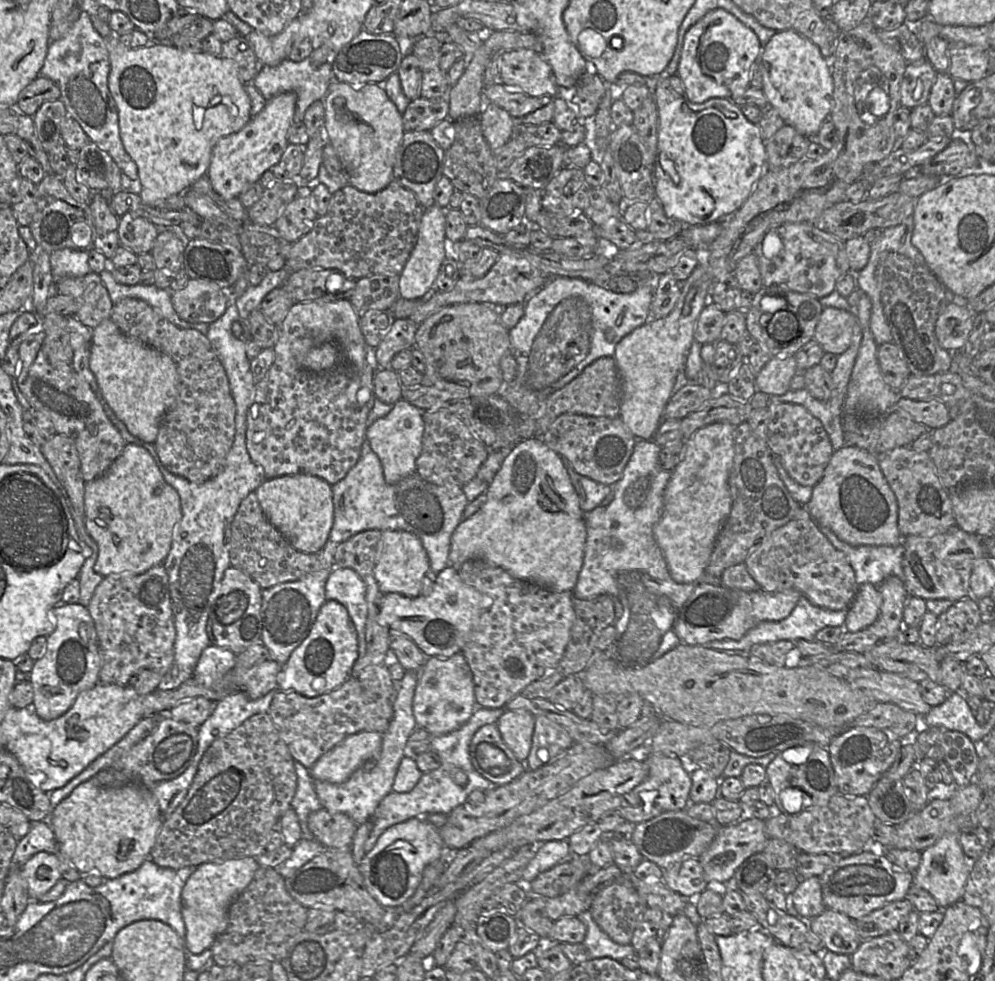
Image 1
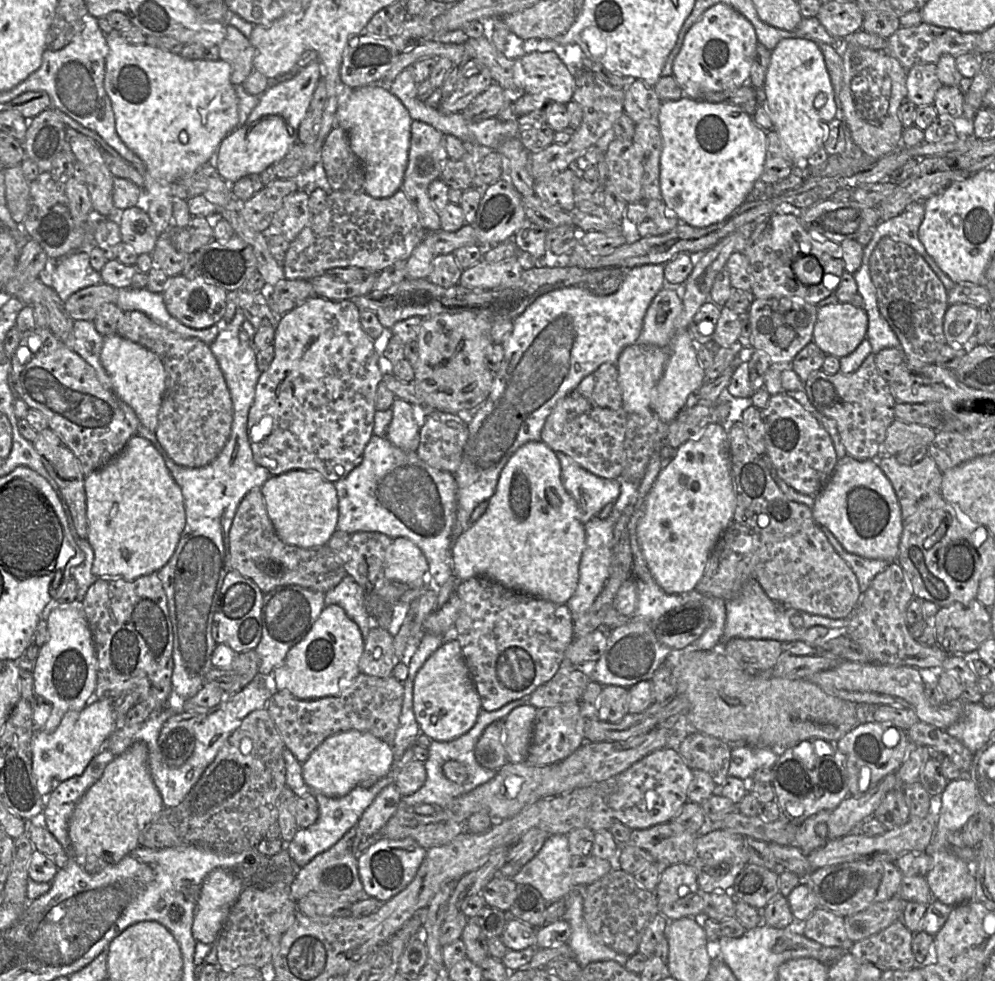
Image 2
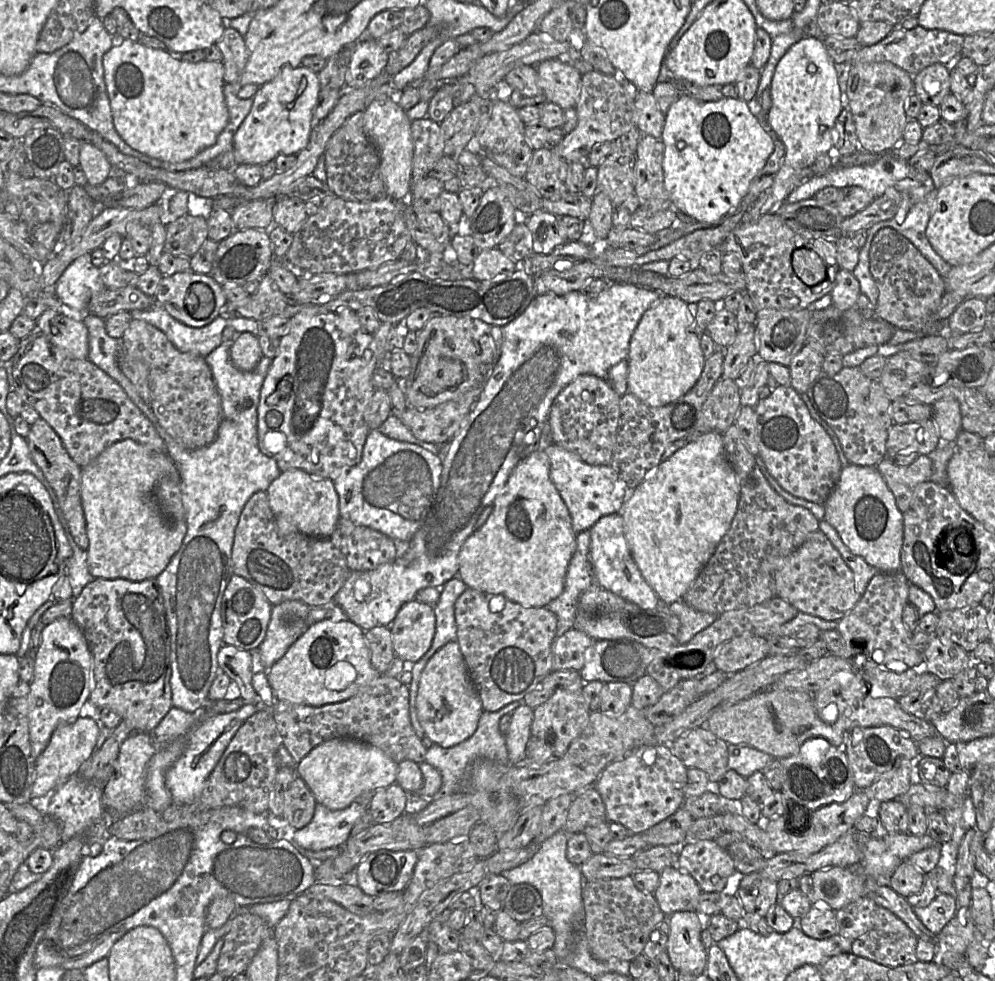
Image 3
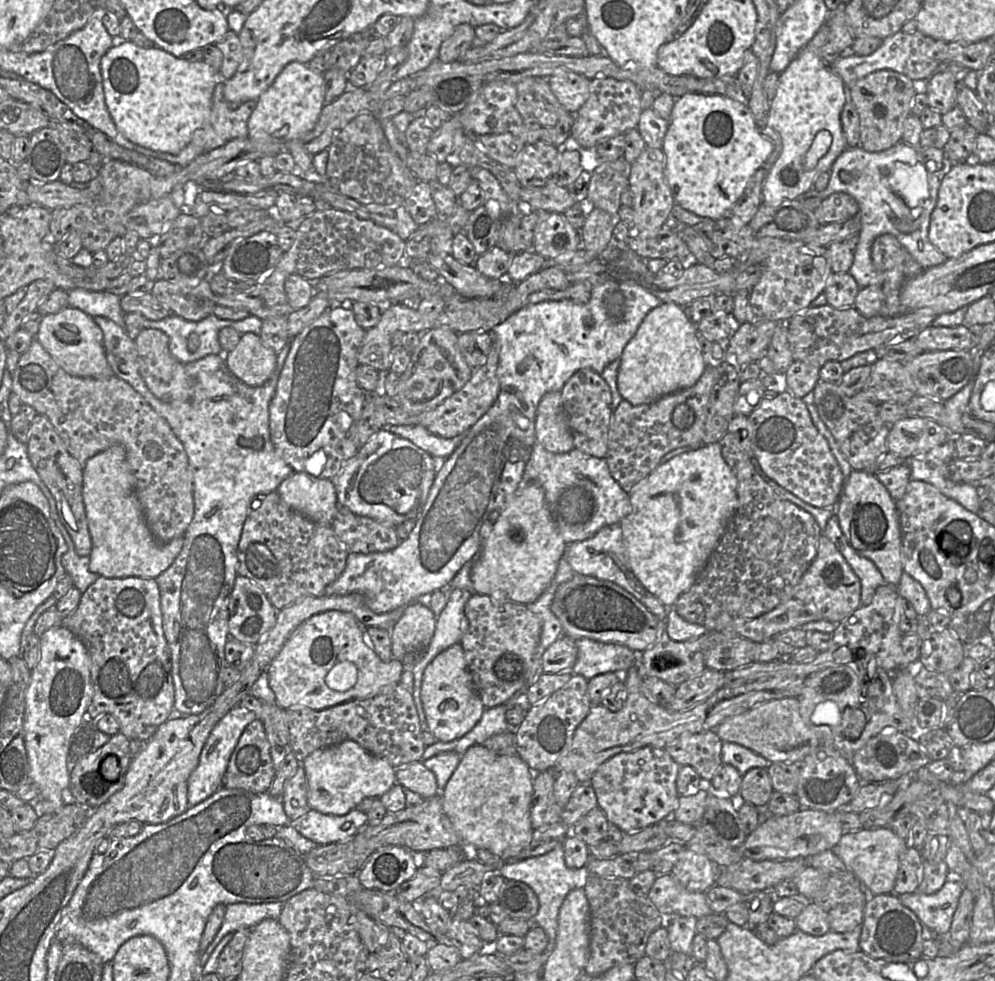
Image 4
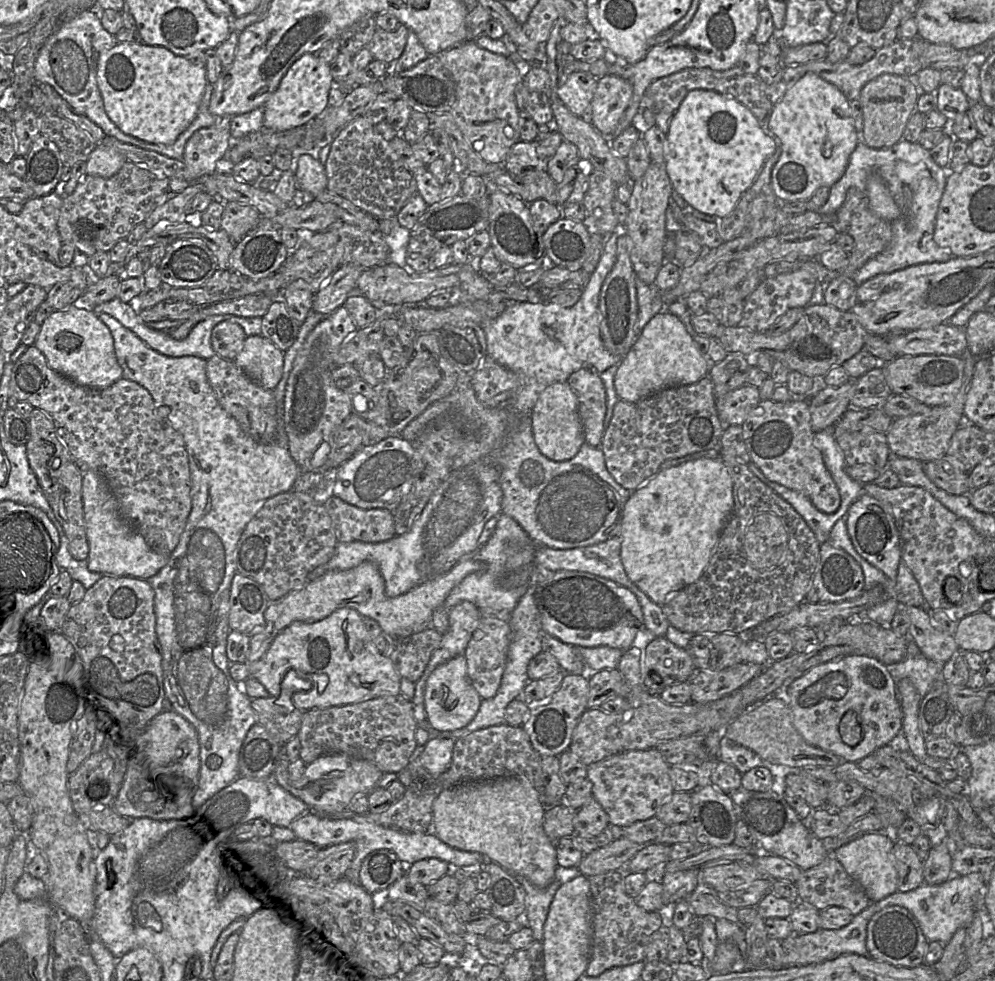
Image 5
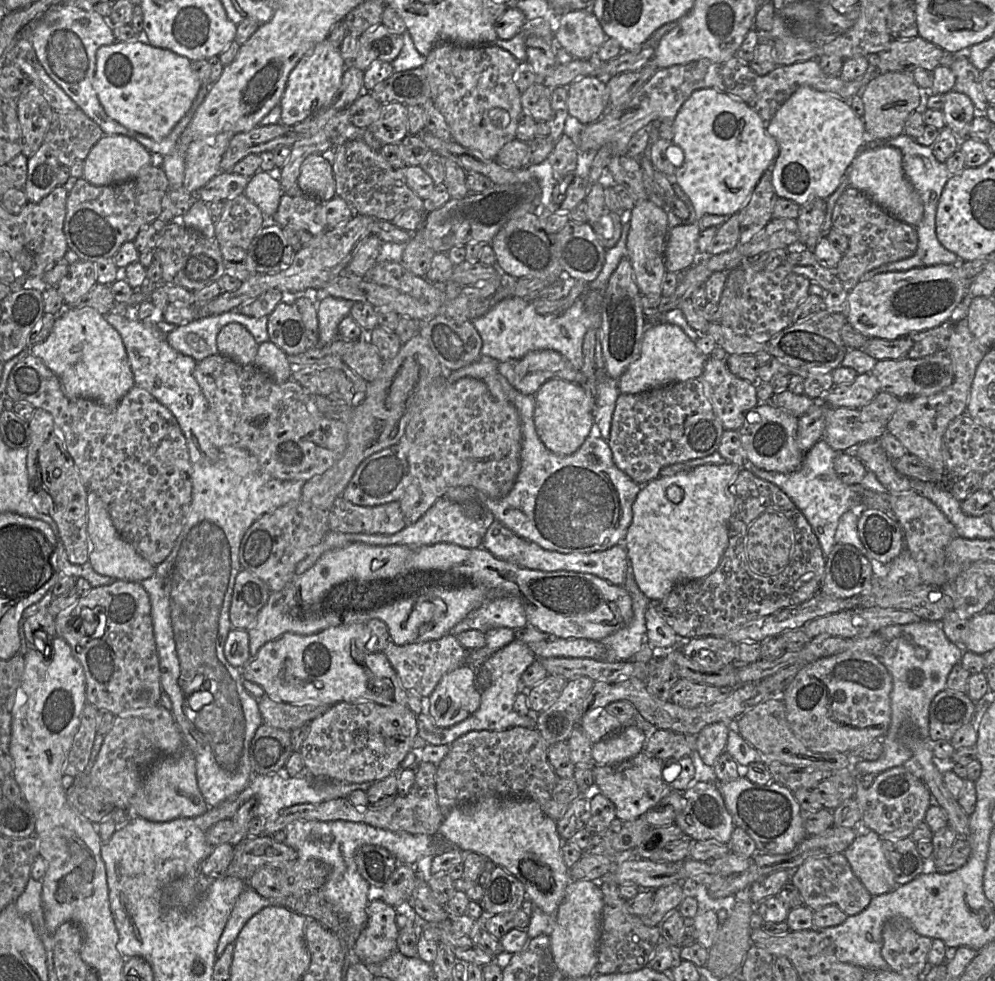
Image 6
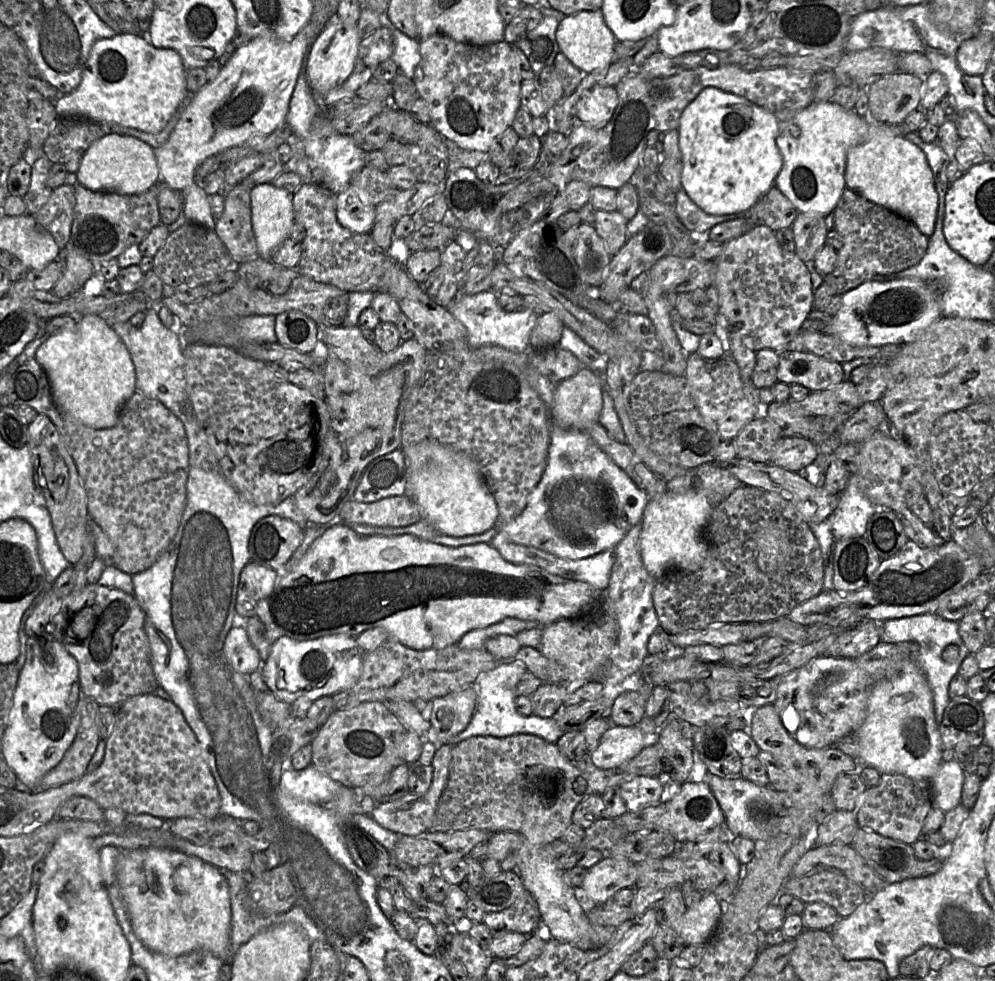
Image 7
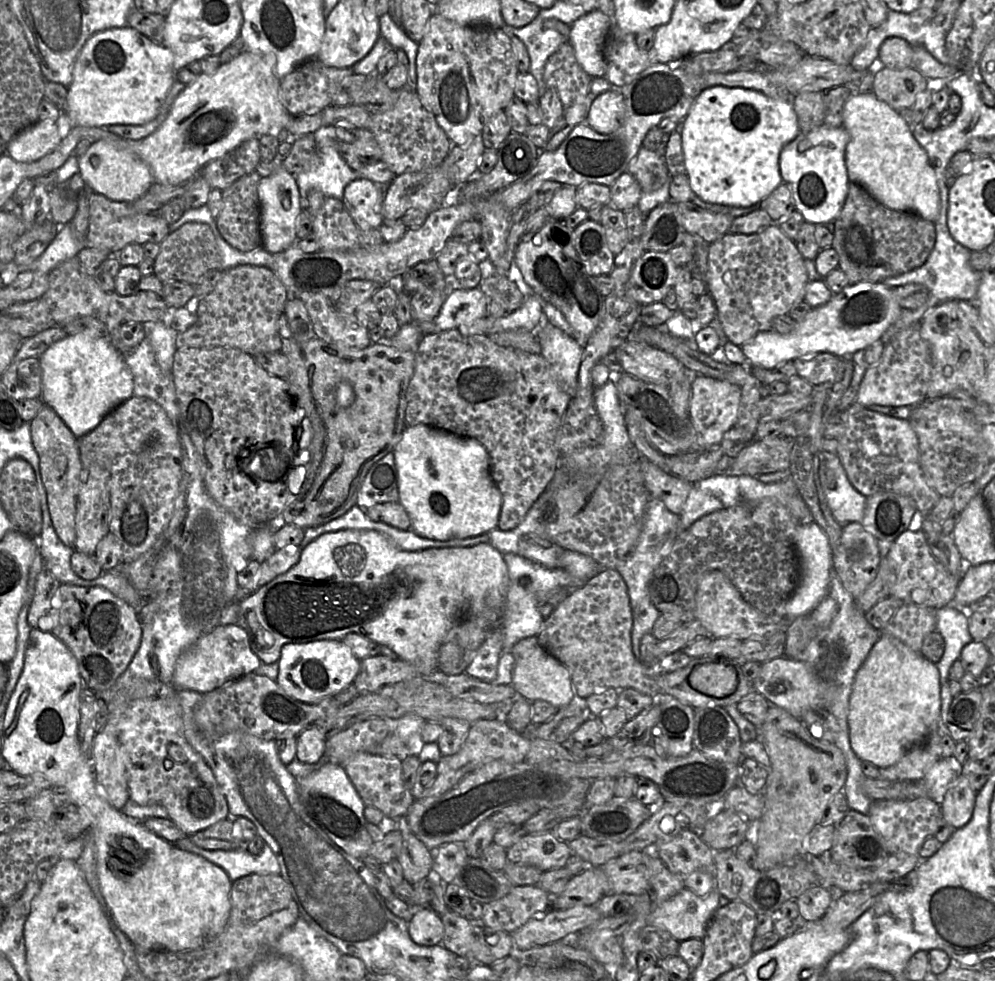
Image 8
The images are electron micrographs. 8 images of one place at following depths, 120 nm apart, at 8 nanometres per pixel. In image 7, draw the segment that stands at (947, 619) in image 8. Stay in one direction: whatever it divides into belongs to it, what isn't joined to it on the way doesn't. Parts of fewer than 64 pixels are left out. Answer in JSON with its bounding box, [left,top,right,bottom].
[856,613,970,725]

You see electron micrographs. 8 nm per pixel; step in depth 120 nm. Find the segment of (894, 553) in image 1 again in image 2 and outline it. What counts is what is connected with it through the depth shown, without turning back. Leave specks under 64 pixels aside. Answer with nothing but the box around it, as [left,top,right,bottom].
[820,526,889,594]

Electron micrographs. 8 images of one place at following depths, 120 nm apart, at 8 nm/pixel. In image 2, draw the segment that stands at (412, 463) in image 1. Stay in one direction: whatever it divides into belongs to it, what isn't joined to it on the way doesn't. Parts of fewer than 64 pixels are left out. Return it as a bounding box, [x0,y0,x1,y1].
[386,397,420,451]

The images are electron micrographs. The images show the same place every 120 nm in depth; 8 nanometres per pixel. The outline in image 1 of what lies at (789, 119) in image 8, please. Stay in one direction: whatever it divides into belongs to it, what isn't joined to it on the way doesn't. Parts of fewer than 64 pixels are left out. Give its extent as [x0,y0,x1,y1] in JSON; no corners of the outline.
[654,72,767,225]

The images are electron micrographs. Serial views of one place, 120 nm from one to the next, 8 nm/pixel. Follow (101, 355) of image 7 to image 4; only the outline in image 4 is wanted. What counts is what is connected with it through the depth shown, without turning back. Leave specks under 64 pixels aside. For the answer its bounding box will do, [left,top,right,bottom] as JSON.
[35,307,115,378]

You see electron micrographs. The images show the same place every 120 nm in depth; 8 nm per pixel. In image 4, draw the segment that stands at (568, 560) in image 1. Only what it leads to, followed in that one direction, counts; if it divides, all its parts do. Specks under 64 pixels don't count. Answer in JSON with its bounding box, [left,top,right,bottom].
[471,483,566,605]

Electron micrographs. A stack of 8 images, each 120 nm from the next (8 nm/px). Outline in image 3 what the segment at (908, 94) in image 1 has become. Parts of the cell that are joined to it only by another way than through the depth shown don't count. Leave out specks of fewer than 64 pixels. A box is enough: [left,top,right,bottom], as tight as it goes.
[913,63,951,106]

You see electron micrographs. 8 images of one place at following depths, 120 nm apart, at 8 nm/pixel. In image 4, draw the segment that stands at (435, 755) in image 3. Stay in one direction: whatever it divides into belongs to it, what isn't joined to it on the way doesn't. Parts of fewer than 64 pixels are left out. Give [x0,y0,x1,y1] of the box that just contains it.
[421,704,513,762]

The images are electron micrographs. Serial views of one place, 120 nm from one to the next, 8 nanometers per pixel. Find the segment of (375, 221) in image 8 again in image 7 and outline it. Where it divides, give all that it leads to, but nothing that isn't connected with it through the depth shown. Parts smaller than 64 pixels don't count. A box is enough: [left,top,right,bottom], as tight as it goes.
[336,185,376,233]

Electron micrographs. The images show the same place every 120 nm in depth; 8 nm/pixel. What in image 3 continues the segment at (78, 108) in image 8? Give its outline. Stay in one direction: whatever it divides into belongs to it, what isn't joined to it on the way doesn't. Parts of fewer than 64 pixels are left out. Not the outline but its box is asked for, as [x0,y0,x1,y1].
[103,39,229,163]

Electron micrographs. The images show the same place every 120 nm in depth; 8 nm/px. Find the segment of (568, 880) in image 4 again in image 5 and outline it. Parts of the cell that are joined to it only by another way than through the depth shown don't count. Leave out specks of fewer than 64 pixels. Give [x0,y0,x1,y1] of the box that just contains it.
[514,875,562,943]

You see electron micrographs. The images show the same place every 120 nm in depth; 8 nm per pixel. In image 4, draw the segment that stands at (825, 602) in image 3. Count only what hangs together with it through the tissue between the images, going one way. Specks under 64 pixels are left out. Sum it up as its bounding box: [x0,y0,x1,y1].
[793,534,861,624]

